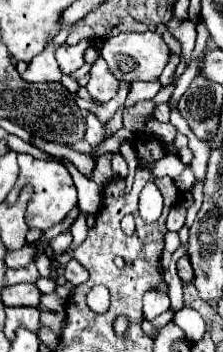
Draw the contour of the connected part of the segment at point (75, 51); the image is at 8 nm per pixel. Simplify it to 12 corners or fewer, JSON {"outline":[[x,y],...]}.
{"outline":[[92,39],[57,49],[63,73],[71,75],[85,65],[85,51]]}

